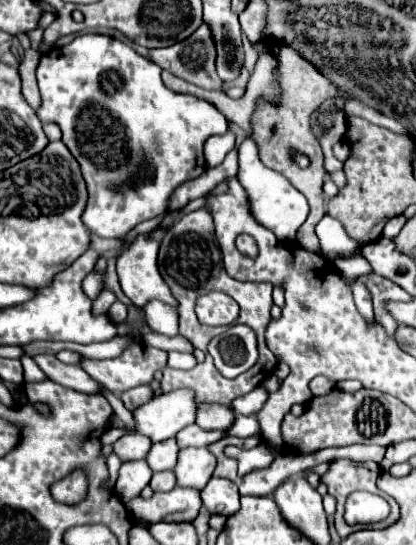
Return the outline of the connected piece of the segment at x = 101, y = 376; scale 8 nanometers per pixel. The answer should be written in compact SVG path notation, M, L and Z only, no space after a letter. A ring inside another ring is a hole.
M132 329L130 331L130 337L132 337L132 343L114 359L104 359L104 361L96 361L96 359L82 359L80 361L80 367L94 379L98 381L102 387L110 389L112 393L122 393L124 389L132 389L136 385L146 385L154 379L154 373L164 369L166 367L166 361L168 361L168 353L162 351L162 349L156 349L156 347L150 347L144 343L142 339L142 333L138 329Z

